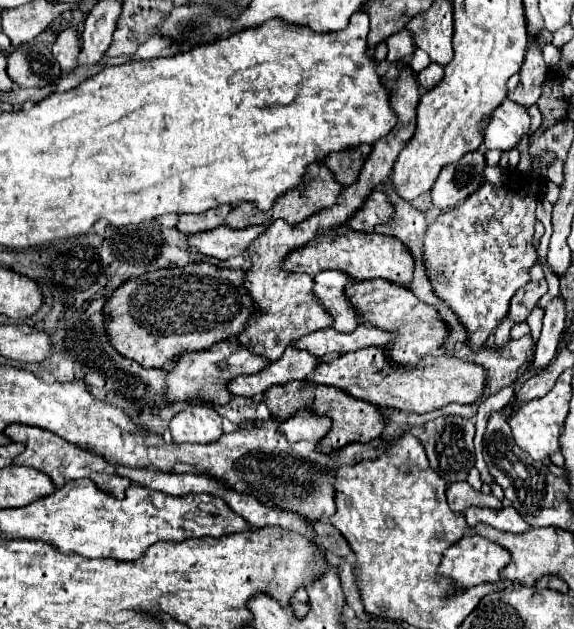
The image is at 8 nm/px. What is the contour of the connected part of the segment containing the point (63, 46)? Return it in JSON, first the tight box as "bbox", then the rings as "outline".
{"bbox":[51,21,81,71],"outline":[[[73,21],[67,29],[63,29],[57,35],[51,51],[53,51],[53,55],[59,61],[63,71],[71,71],[71,69],[77,67],[77,57],[79,57],[79,51],[81,51],[81,43],[79,43],[79,31],[77,31]]]}

